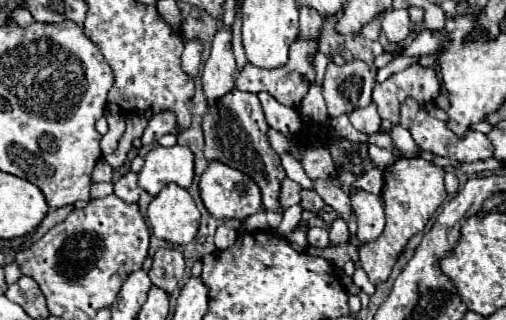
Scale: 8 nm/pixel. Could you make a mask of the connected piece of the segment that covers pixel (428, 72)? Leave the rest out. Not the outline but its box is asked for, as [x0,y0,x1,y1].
[373,65,441,125]

